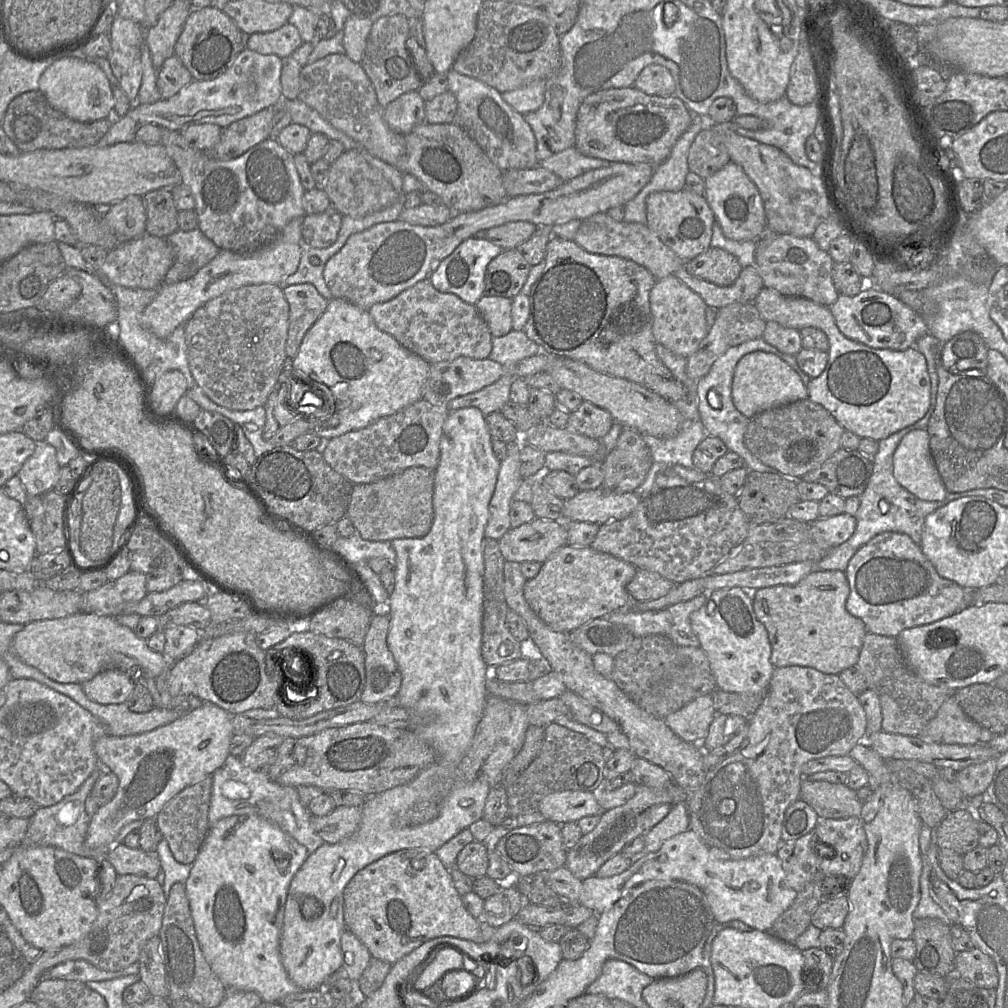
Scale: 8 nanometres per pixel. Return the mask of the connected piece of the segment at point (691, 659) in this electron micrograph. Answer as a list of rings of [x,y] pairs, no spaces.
[[[661,635],[635,638],[630,647],[614,657],[611,678],[640,708],[660,719],[717,689],[707,655],[700,647],[677,646]]]

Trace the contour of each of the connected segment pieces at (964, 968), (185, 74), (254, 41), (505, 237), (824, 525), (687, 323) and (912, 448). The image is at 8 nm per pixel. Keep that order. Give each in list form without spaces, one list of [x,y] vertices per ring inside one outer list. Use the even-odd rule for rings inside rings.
[[[978,948],[956,954],[955,974],[981,988],[996,989],[999,983],[994,960]]]
[[[174,54],[158,70],[157,87],[162,99],[168,99],[187,86],[193,77],[182,61]]]
[[[287,22],[276,30],[251,34],[245,47],[263,55],[277,55],[280,58],[287,58],[302,43],[298,29]]]
[[[527,221],[507,222],[487,229],[484,238],[503,250],[515,249],[529,239],[537,229],[537,225]]]
[[[842,513],[827,518],[818,518],[812,522],[812,534],[815,541],[825,548],[834,548],[846,542],[856,529],[856,518]]]
[[[674,275],[656,280],[649,299],[656,343],[685,358],[692,355],[707,336],[707,310],[710,308],[697,293]]]
[[[926,429],[907,433],[893,456],[896,481],[921,500],[942,501],[948,491],[935,467]]]

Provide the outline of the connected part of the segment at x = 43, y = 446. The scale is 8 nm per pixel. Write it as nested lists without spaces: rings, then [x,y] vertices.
[[[45,441],[38,442],[34,453],[17,473],[28,495],[53,490],[60,476],[56,449]]]

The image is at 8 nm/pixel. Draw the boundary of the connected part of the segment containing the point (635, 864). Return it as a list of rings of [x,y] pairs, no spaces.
[[[691,828],[665,840],[657,851],[639,854],[620,874],[600,878],[590,876],[582,881],[578,903],[600,915],[611,908],[629,889],[649,880],[680,880],[699,887],[705,894],[715,922],[727,923],[740,920],[752,929],[767,932],[774,921],[792,904],[797,892],[782,886],[785,873],[776,854],[763,854],[740,860],[718,860],[710,855],[709,847]]]

